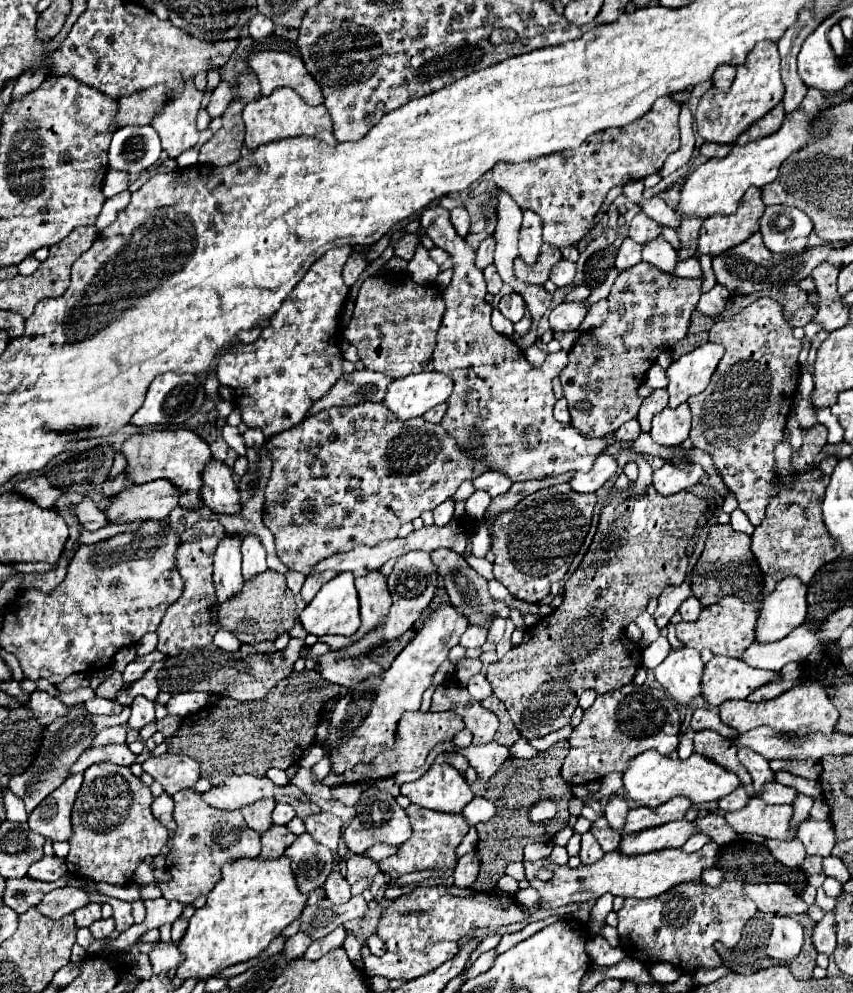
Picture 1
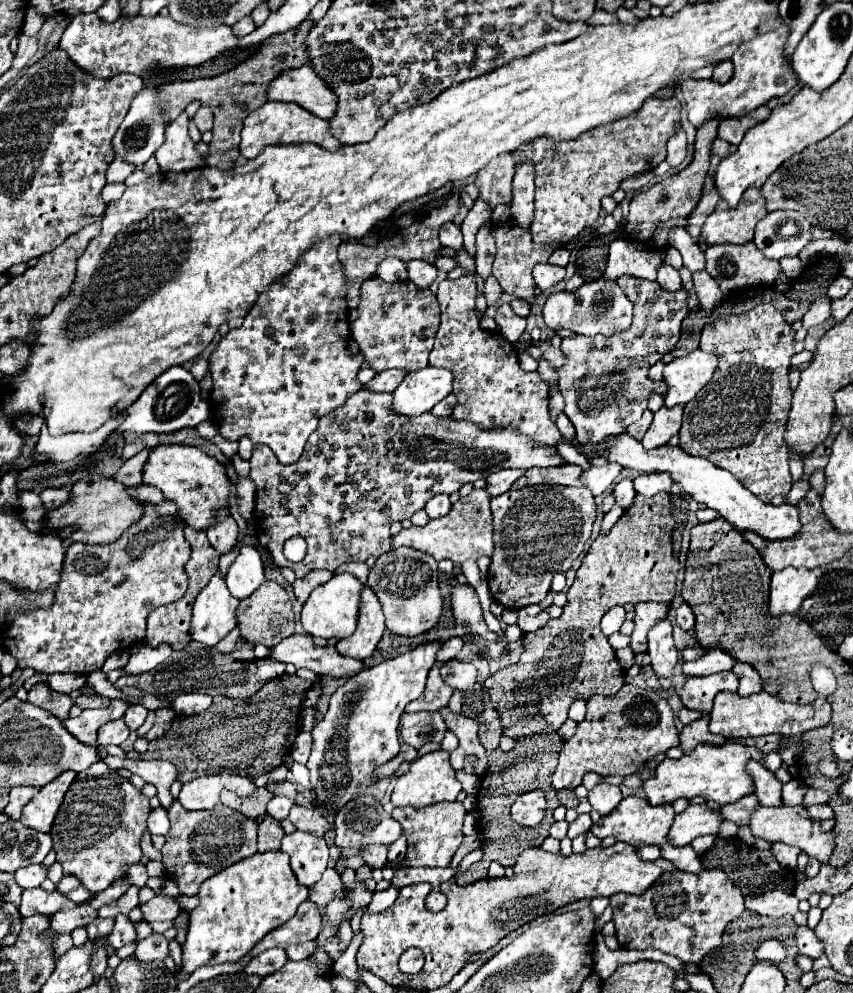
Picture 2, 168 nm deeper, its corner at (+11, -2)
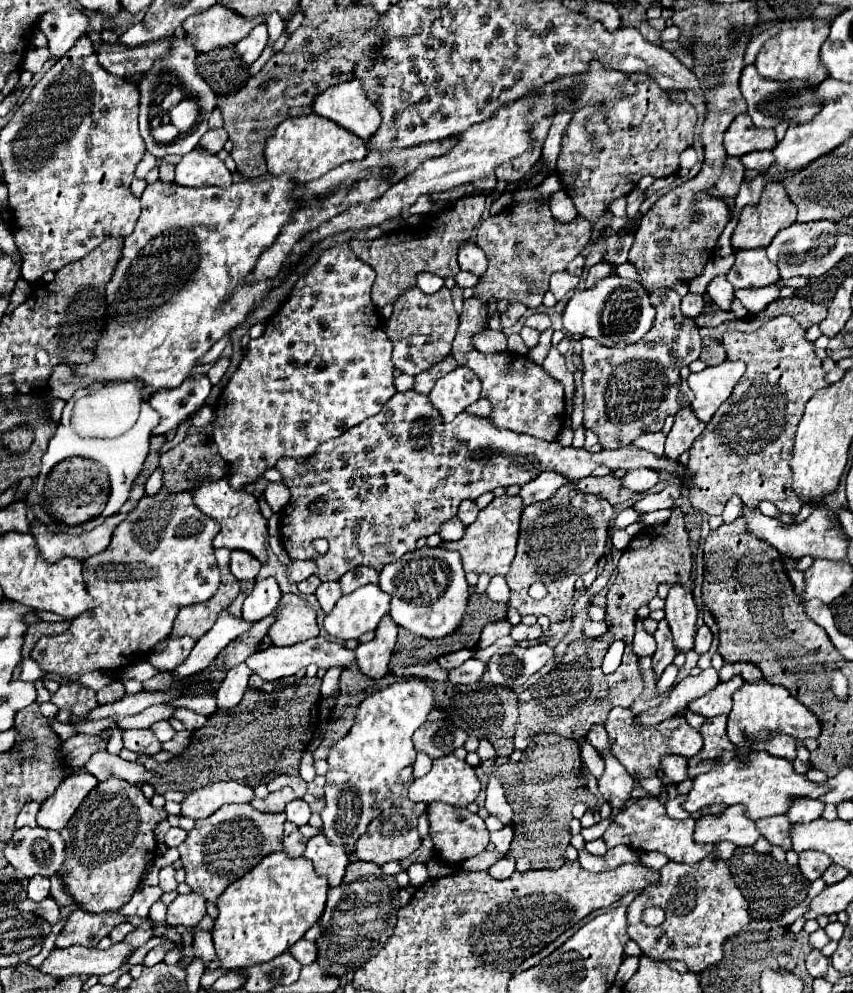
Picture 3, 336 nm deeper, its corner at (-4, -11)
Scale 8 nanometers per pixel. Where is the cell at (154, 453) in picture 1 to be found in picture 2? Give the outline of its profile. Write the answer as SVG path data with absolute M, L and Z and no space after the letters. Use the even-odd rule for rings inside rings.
M158 445L152 449L146 471L144 483L158 487L166 499L178 505L180 515L186 523L196 531L206 531L216 519L218 509L228 509L230 497L230 481L226 475L226 467L218 463L214 457L202 453L198 447L190 445Z

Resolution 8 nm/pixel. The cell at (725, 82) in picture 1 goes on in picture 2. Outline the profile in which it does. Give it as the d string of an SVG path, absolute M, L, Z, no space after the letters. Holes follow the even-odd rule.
M726 59L726 61L722 61L720 65L716 65L712 79L718 81L718 83L728 83L730 77L732 77L732 73L734 73L734 65L732 65L730 59Z

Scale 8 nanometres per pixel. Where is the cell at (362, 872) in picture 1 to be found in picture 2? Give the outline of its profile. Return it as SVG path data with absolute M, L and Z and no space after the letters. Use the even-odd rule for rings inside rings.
M368 845L366 849L364 849L364 853L362 853L362 857L364 857L364 861L370 865L370 867L378 867L378 869L382 869L384 865L386 865L386 861L388 861L388 845Z

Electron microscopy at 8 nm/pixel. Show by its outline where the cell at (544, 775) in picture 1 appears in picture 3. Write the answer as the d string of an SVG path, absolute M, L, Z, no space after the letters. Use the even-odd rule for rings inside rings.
M537 734L529 748L523 750L519 762L511 762L509 758L495 758L495 762L507 802L513 808L511 824L515 838L507 858L515 862L527 858L531 860L531 868L559 868L565 862L565 848L571 840L571 808L587 794L587 788L577 782L581 768L579 744L559 734ZM543 808L551 808L551 812L545 814ZM519 828L523 828L523 832L519 832Z

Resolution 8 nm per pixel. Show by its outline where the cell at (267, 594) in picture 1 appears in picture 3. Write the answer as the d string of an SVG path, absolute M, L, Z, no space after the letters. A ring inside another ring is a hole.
M283 594L275 614L275 624L267 630L275 646L293 646L319 634L315 610L301 594Z

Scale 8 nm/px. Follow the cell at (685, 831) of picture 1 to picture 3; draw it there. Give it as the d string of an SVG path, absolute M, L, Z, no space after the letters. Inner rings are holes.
M741 804L727 806L721 814L701 816L695 822L695 842L699 844L719 844L733 842L735 846L753 846L761 836L755 822L749 820Z

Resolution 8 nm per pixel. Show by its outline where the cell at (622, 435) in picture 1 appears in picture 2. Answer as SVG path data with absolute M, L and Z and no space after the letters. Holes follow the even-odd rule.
M460 249L454 259L458 261L460 267L464 267L468 271L468 275L460 277L458 281L442 281L438 287L436 295L438 295L438 303L442 309L442 323L440 323L440 329L436 333L434 349L430 353L430 365L454 371L454 395L458 397L458 405L454 407L452 417L458 421L460 419L472 421L472 423L478 423L478 425L488 427L488 429L514 425L520 433L526 433L536 443L556 445L558 439L562 439L562 435L560 435L558 427L550 421L550 415L548 415L548 385L540 379L538 371L526 373L520 369L518 353L516 353L512 343L508 343L506 339L500 339L498 333L484 331L480 327L480 321L478 321L478 315L474 309L474 301L476 301L474 259L464 249Z

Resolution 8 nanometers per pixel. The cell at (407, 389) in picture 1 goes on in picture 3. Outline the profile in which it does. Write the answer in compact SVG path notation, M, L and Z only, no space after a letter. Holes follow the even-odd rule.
M459 366L435 382L433 390L429 392L429 400L439 410L443 420L451 422L469 404L481 398L479 392L481 382L475 372L465 366Z

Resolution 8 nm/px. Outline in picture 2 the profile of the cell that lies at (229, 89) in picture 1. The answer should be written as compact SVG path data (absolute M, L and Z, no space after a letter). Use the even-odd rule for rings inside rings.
M204 105L198 109L198 113L194 115L192 121L194 121L196 127L200 129L200 133L206 133L206 131L212 129L212 113L210 113L208 107L204 107Z

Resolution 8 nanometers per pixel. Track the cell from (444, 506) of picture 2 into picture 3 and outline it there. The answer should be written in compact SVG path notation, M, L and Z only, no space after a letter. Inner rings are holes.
M463 500L463 504L459 504L457 518L459 518L465 526L469 526L469 524L477 518L477 512L479 512L479 508L475 506L473 500Z

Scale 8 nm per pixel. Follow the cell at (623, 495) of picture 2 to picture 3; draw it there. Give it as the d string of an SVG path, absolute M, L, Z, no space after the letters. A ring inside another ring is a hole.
M627 506L625 510L621 510L621 512L617 514L613 528L627 528L629 524L639 522L639 518L641 518L641 516L643 516L643 514L641 514L641 512L635 512L635 508L633 508L633 506Z

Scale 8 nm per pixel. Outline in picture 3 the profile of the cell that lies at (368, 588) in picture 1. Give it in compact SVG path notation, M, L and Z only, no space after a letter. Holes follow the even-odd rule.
M385 616L375 630L375 638L367 644L357 646L357 666L365 676L383 678L389 672L389 660L395 650L397 630L399 626L391 620L391 616Z

